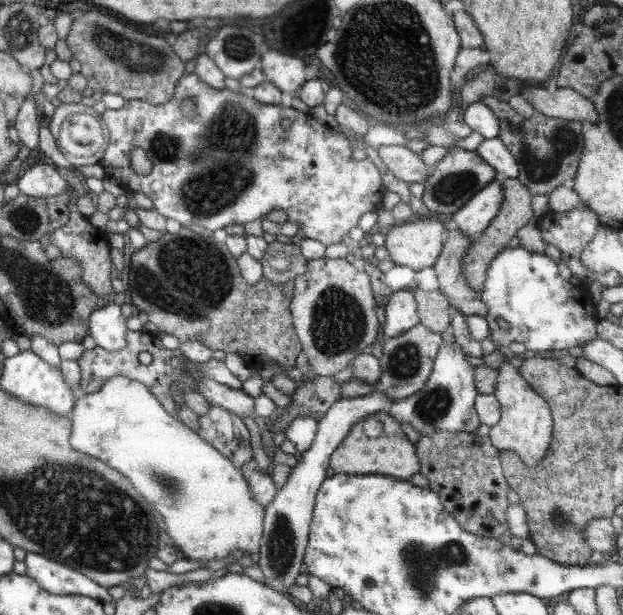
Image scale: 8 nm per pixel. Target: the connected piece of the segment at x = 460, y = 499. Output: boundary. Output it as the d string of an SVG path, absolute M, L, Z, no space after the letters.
M436 430L432 436L421 434L416 444L421 462L419 473L430 481L428 487L438 493L442 504L450 513L453 513L454 519L458 520L462 528L466 528L466 531L470 533L500 539L500 534L504 534L509 526L509 522L506 522L508 484L502 474L501 451L493 445L489 436L480 436L476 432L454 434L454 432Z

